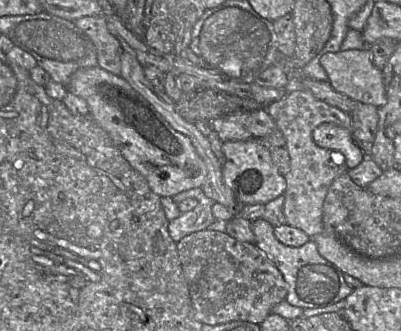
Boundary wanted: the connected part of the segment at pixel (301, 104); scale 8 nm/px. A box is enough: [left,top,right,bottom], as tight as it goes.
[263,88,351,237]

